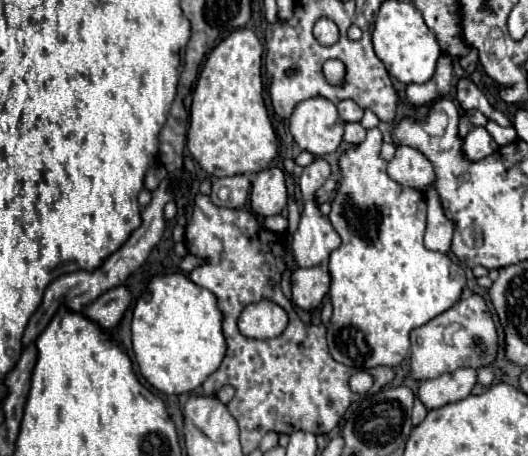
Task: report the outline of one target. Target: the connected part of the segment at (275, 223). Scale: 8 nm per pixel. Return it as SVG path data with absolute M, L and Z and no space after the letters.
M272 215L272 217L264 219L264 227L274 231L274 233L284 233L286 227L288 227L288 219L282 217L282 215Z

